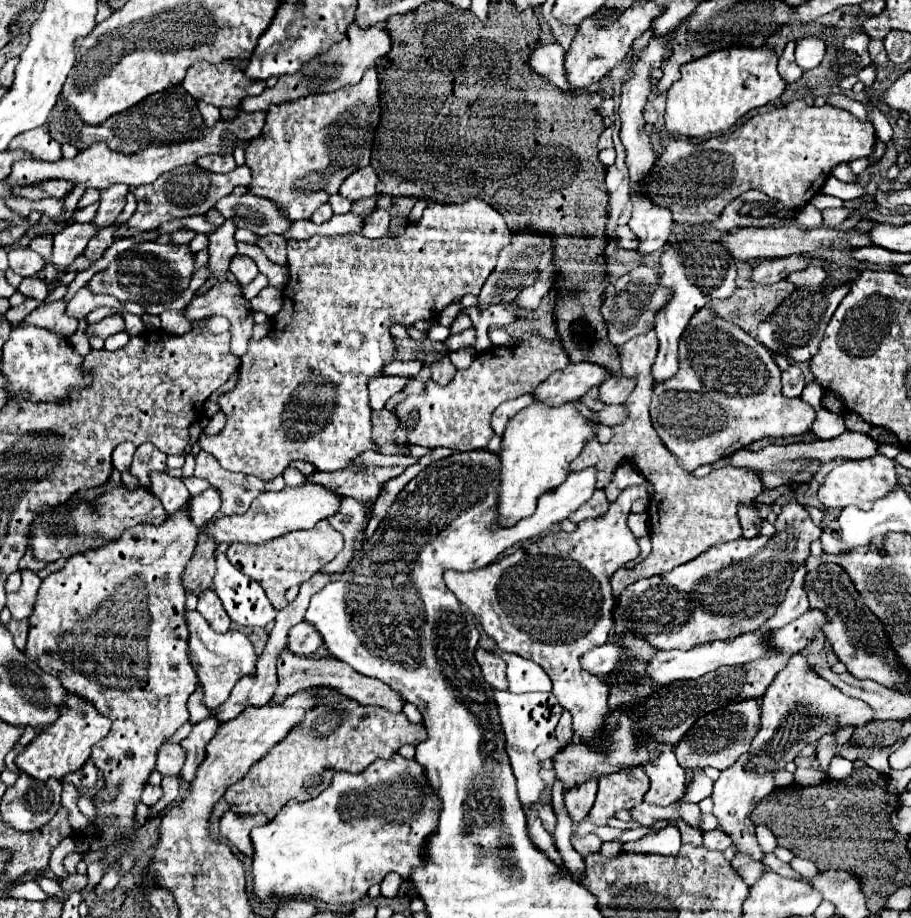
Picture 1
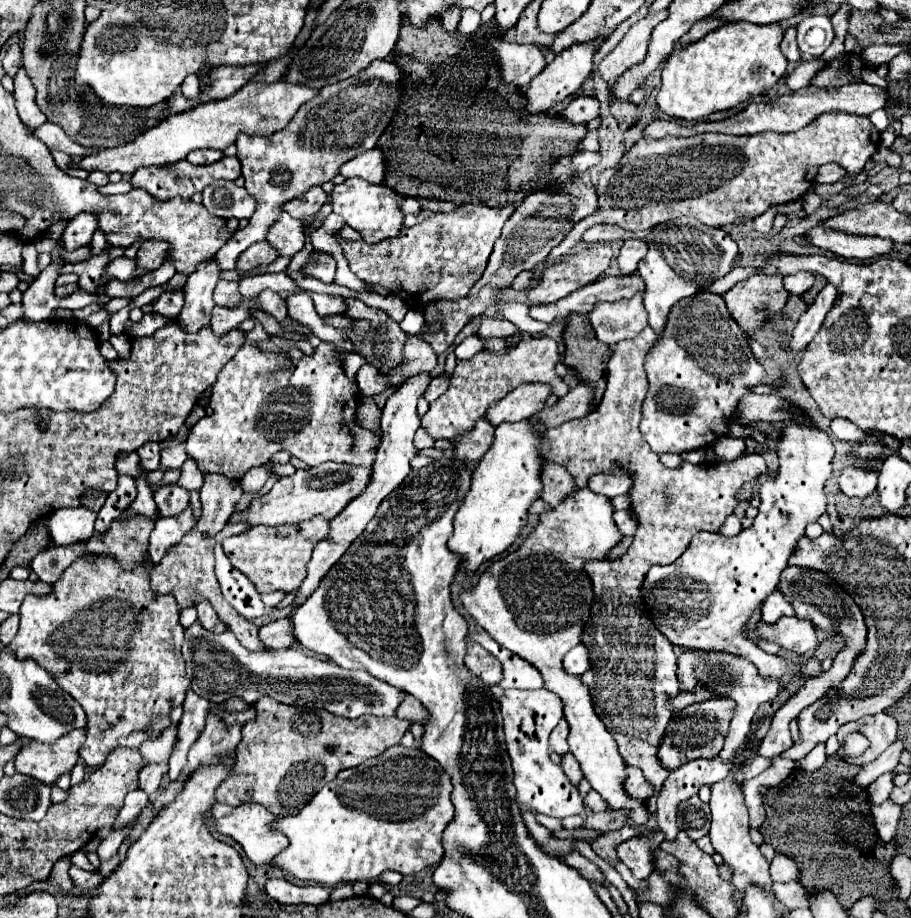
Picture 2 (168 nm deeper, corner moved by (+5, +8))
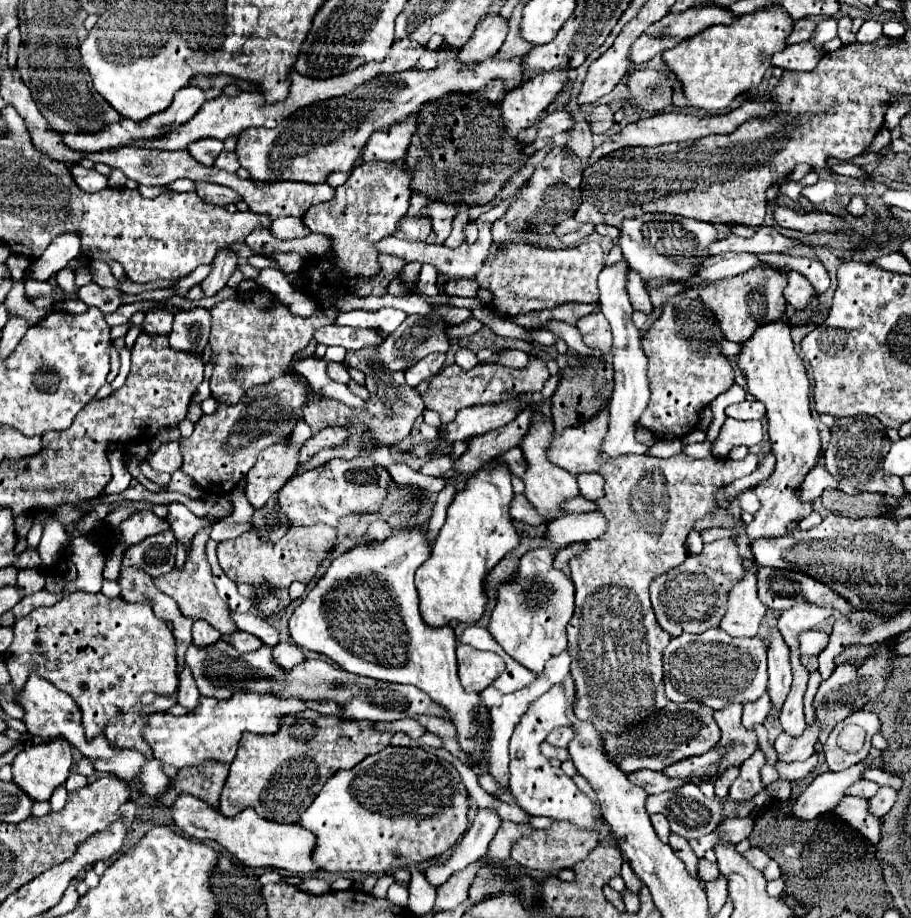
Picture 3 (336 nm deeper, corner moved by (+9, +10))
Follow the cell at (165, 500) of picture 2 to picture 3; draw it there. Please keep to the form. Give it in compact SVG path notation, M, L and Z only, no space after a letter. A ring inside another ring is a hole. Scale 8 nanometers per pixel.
M170 502L170 504L168 504L166 522L168 522L170 528L174 530L176 540L178 540L178 542L184 542L186 546L190 546L194 534L208 524L206 518L194 516L182 502Z

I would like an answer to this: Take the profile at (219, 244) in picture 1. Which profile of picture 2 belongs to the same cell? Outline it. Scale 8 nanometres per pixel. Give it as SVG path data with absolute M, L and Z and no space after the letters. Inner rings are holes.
M210 260L210 264L200 264L200 268L188 276L186 288L184 288L184 308L178 316L178 326L184 332L198 332L206 326L210 326L210 316L214 308L212 290L218 282L220 266L216 260Z

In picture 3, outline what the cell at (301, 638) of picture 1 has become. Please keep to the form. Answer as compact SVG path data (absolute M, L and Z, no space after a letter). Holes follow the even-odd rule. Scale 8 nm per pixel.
M236 632L232 636L222 636L222 638L240 652L250 652L250 650L256 650L262 646L262 642L258 638L252 638L252 634L244 634L244 632Z

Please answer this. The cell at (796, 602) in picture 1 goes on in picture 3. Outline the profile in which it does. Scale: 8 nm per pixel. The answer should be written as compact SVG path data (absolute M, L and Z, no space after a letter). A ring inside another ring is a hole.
M774 626L770 628L768 634L768 694L772 698L772 706L782 708L788 692L790 692L790 684L792 684L792 672L790 672L790 650L780 634L780 630L776 630Z

